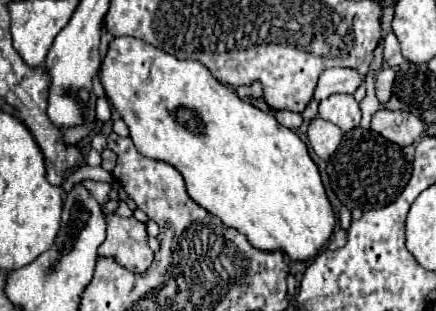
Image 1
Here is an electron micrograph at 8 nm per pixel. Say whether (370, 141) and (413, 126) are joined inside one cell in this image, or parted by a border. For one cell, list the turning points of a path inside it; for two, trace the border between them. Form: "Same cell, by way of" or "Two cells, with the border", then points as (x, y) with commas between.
Two cells, with the border (371, 128), (387, 141), (398, 146), (408, 147), (415, 145)

